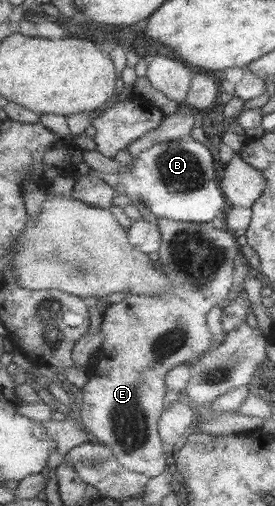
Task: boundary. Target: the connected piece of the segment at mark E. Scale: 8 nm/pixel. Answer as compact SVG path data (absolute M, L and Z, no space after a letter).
M158 219L162 232L162 247L159 250L158 267L168 273L172 279L170 290L160 296L141 296L126 294L114 299L105 311L102 324L105 340L99 348L100 356L109 360L107 372L96 370L96 378L89 377L82 388L84 403L82 406L82 424L94 436L98 444L107 445L114 450L118 461L129 470L146 474L155 478L165 472L167 467L168 446L159 436L159 418L164 413L165 396L168 386L166 378L176 366L199 360L205 352L212 350L216 344L213 334L207 327L207 312L213 306L220 306L225 302L231 288L235 286L235 256L239 252L236 236L227 229L214 228L211 223L192 223Z

